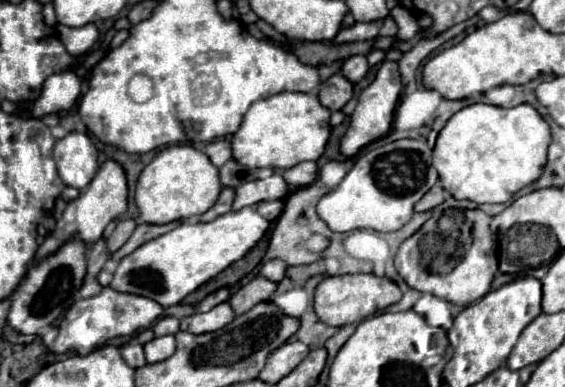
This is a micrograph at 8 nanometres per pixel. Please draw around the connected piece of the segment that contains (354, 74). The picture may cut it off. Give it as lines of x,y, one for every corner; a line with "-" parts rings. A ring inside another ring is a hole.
350,56
344,64
342,64
342,74
350,80
350,82
358,82
360,78
364,78
364,74
368,72
368,60
366,56

